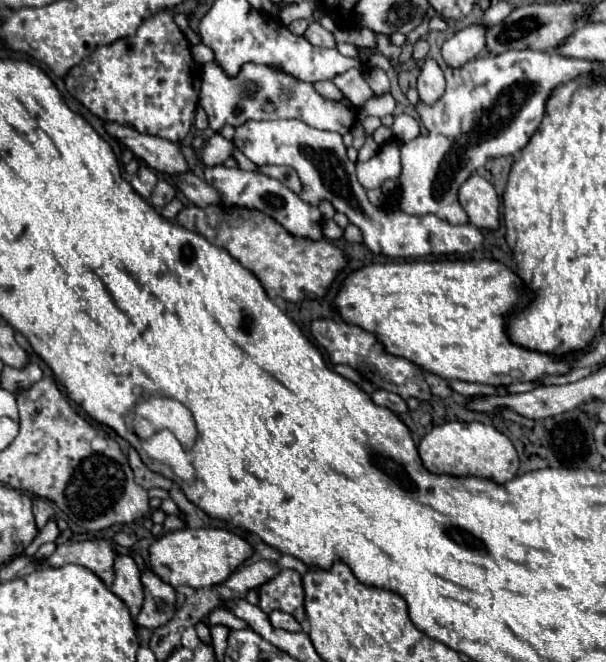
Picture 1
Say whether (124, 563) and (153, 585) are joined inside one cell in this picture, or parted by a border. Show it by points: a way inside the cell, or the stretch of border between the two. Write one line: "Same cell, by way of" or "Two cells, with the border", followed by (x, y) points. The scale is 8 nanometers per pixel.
Two cells, with the border (135, 620), (138, 618), (138, 615), (142, 610), (145, 599), (144, 588), (141, 582), (141, 573)

